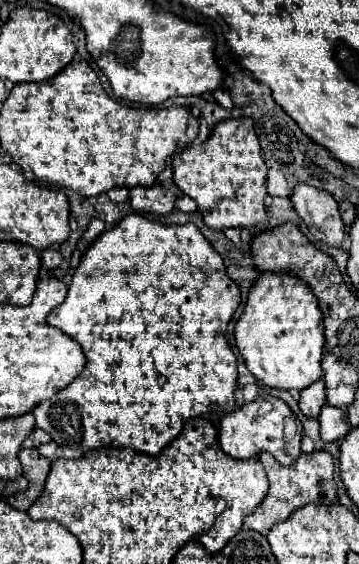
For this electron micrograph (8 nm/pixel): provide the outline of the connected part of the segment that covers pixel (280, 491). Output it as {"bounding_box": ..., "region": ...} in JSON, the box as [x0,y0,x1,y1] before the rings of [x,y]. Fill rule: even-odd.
{"bounding_box":[245,450,337,534],"region":[[[315,450],[311,454],[301,454],[299,460],[291,466],[279,464],[271,454],[261,452],[259,454],[261,464],[265,466],[267,478],[269,478],[269,492],[263,498],[263,502],[257,506],[255,514],[249,514],[245,518],[245,528],[251,528],[259,534],[267,534],[269,528],[277,522],[287,520],[297,508],[315,502],[315,504],[333,504],[337,500],[337,484],[333,480],[335,474],[335,460],[329,452]]]}

